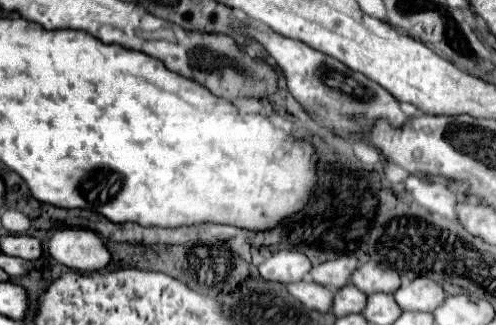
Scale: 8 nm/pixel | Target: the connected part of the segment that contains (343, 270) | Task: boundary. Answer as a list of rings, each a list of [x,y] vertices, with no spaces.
[[[337,257],[333,261],[325,261],[319,267],[313,267],[311,277],[315,283],[325,285],[329,289],[341,289],[349,283],[351,273],[359,267],[355,257]]]

